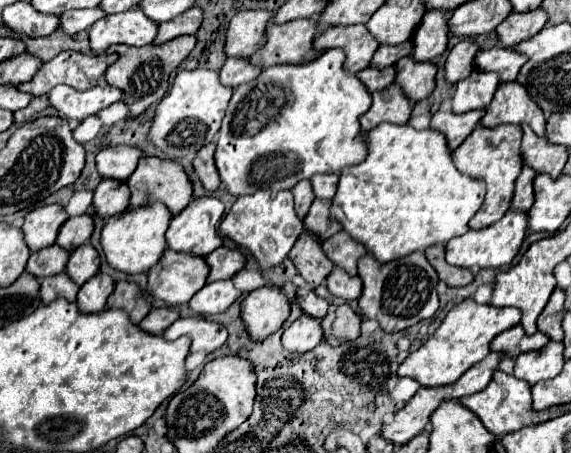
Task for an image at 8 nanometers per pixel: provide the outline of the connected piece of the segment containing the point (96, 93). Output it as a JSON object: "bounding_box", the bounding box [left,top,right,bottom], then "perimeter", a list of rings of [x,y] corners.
{"bounding_box":[49,84,123,122],"perimeter":[[[59,84],[49,92],[49,104],[59,112],[59,116],[81,122],[87,116],[93,116],[99,110],[111,106],[113,102],[119,102],[121,96],[123,92],[111,86],[103,86],[103,88],[95,86],[91,90],[79,92],[75,88]]]}

